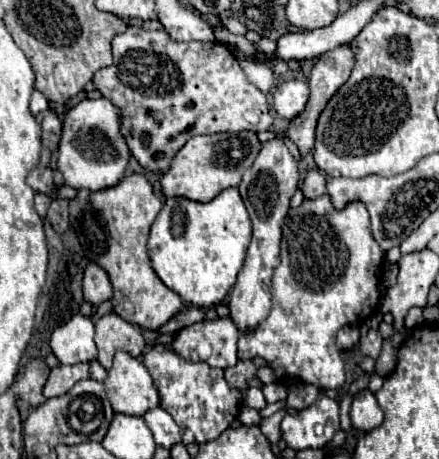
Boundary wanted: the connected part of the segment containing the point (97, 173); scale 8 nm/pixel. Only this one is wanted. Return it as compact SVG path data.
M85 98L73 108L61 106L59 112L65 116L65 120L63 120L63 136L61 136L59 150L57 150L57 168L63 174L65 184L73 186L77 190L87 188L87 190L93 190L93 192L115 186L125 176L125 170L127 170L129 158L131 158L131 150L125 142L125 136L121 134L121 118L123 118L121 108L115 106L107 98L97 98L97 100Z

